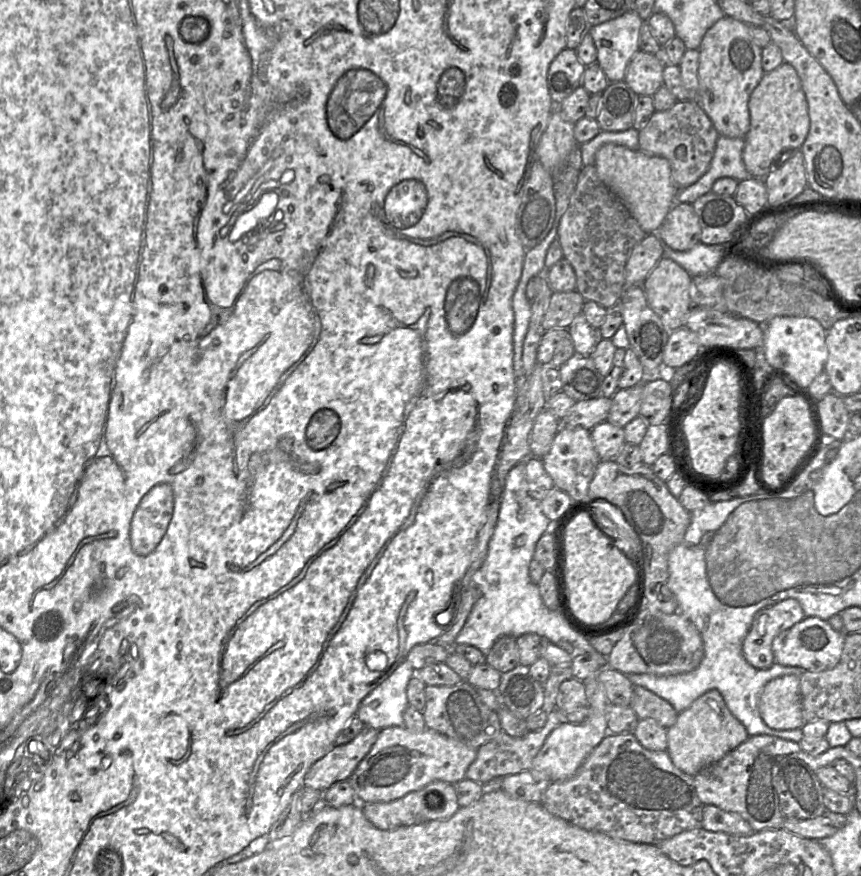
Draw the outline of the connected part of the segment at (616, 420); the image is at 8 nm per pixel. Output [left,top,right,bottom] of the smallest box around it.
[607,384,643,428]

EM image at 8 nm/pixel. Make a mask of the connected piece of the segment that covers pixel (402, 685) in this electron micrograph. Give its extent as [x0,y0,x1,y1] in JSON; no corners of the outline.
[356,661,415,730]

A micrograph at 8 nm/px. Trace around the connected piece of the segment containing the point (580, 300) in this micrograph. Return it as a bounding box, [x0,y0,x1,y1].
[541,290,584,330]

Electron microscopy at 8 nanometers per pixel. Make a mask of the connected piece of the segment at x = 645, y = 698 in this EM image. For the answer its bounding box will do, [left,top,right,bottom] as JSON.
[630,685,678,729]

